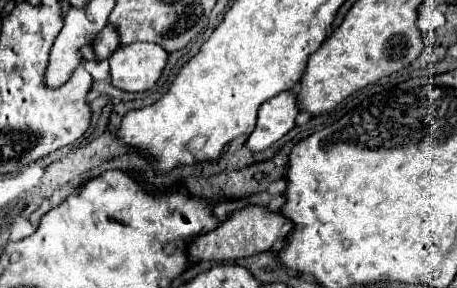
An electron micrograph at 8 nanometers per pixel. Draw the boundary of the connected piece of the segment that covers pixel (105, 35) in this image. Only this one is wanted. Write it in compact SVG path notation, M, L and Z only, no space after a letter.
M106 25L106 27L96 35L96 39L92 41L92 49L94 49L96 61L108 59L108 57L114 53L116 47L118 47L118 33L116 33L116 29L112 29L110 25Z

